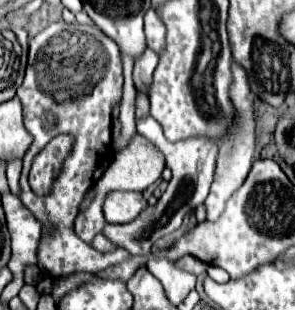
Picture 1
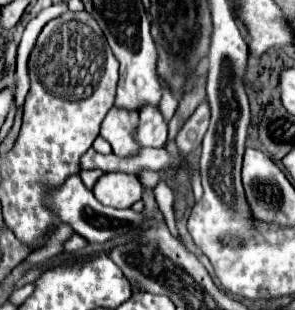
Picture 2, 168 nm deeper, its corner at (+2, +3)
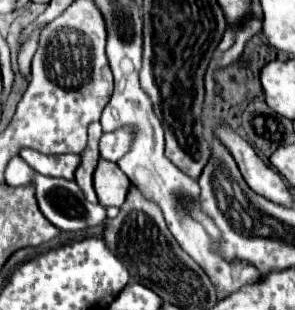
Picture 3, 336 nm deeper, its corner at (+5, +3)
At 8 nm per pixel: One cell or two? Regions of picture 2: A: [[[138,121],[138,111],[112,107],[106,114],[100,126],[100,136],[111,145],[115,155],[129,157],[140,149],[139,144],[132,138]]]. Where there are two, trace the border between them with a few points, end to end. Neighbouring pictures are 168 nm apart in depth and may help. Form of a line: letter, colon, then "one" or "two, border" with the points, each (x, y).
A: one

